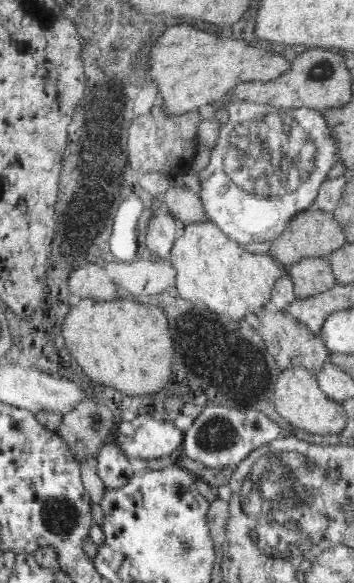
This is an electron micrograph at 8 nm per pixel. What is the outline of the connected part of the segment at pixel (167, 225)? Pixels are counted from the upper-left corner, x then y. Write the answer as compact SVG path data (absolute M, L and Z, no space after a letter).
M155 203L148 223L148 237L146 237L150 251L156 251L155 257L169 260L172 242L180 232L181 224L176 216L166 205Z

